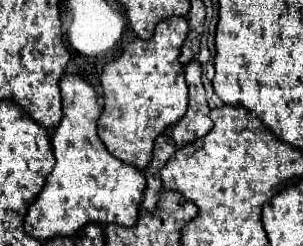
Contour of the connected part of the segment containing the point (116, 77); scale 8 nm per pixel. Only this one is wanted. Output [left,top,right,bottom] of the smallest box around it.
[97,16,187,170]

